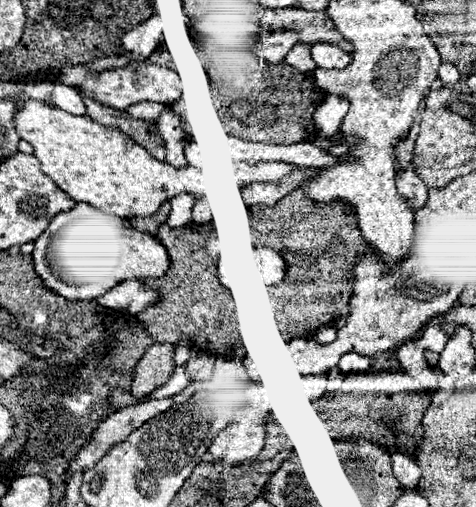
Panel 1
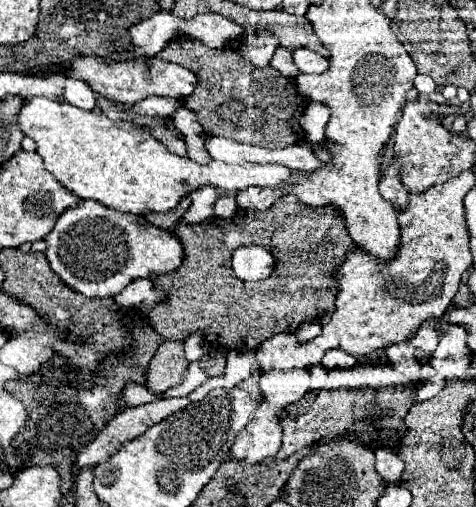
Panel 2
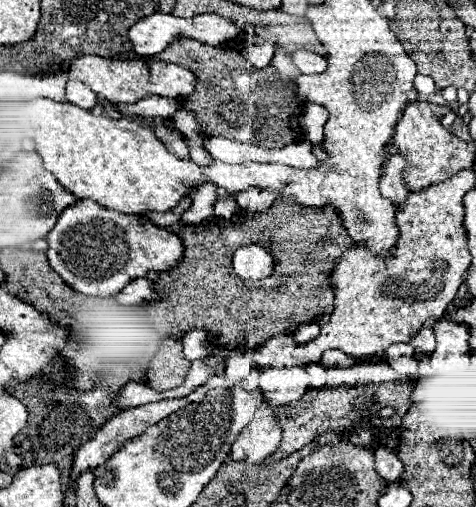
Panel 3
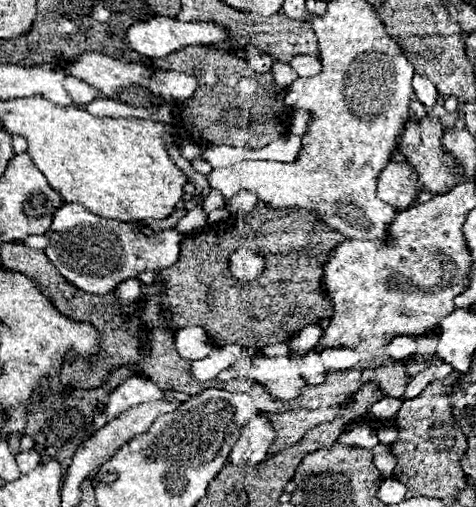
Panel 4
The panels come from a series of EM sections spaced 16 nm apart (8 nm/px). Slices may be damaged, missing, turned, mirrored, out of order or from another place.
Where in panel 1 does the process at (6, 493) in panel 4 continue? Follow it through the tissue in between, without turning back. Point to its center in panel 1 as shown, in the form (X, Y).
(25, 505)

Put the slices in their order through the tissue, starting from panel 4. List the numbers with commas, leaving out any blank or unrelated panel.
4, 3, 2, 1

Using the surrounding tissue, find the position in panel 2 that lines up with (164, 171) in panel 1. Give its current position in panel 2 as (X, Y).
(184, 165)

